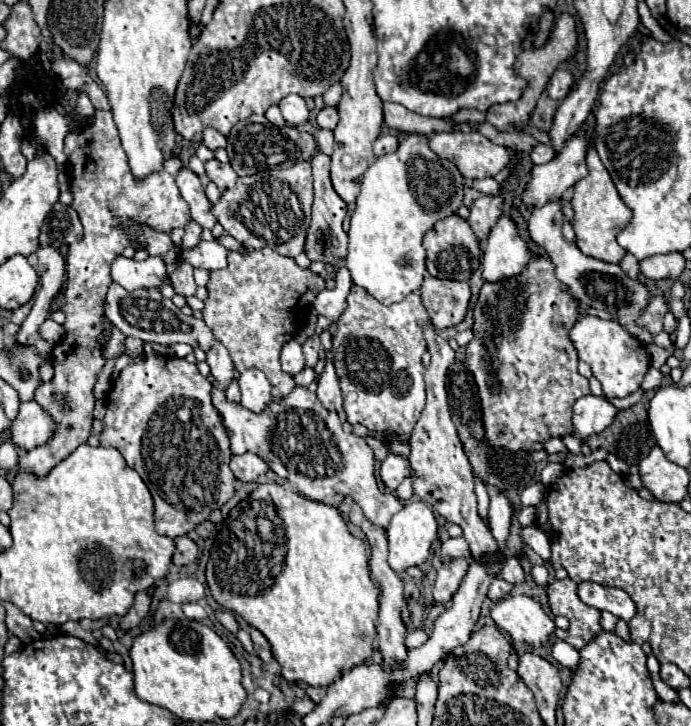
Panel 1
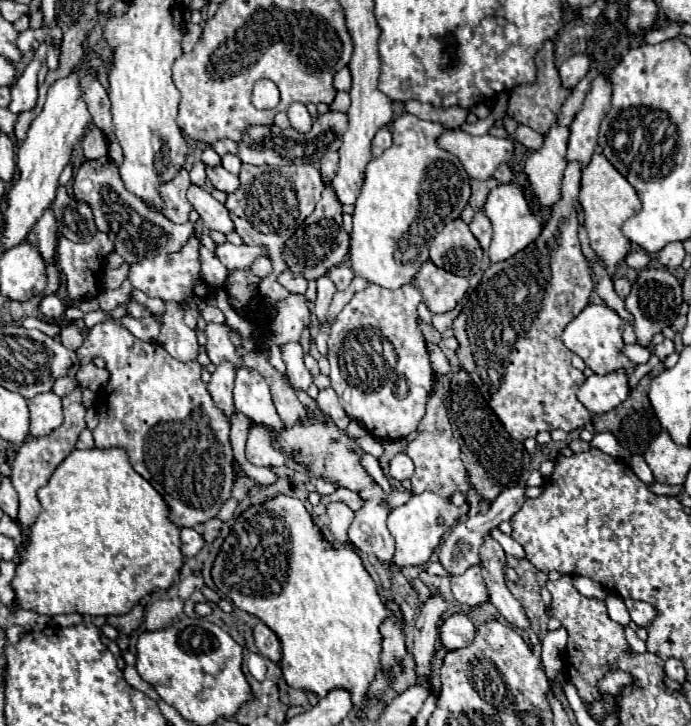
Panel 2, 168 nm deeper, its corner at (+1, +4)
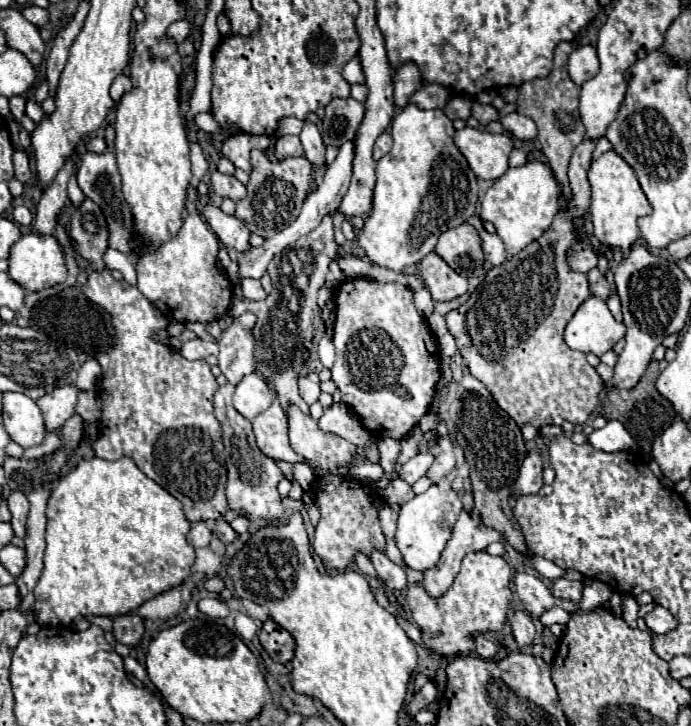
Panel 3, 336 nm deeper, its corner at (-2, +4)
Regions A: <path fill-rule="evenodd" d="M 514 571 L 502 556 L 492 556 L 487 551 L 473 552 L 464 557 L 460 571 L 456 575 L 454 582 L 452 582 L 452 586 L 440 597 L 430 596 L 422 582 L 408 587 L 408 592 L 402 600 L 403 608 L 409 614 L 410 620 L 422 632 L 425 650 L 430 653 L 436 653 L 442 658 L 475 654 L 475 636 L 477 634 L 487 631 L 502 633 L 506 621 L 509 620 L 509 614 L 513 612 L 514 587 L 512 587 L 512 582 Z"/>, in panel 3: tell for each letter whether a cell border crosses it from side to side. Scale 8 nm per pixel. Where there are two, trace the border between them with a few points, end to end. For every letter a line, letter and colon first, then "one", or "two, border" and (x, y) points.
A: one

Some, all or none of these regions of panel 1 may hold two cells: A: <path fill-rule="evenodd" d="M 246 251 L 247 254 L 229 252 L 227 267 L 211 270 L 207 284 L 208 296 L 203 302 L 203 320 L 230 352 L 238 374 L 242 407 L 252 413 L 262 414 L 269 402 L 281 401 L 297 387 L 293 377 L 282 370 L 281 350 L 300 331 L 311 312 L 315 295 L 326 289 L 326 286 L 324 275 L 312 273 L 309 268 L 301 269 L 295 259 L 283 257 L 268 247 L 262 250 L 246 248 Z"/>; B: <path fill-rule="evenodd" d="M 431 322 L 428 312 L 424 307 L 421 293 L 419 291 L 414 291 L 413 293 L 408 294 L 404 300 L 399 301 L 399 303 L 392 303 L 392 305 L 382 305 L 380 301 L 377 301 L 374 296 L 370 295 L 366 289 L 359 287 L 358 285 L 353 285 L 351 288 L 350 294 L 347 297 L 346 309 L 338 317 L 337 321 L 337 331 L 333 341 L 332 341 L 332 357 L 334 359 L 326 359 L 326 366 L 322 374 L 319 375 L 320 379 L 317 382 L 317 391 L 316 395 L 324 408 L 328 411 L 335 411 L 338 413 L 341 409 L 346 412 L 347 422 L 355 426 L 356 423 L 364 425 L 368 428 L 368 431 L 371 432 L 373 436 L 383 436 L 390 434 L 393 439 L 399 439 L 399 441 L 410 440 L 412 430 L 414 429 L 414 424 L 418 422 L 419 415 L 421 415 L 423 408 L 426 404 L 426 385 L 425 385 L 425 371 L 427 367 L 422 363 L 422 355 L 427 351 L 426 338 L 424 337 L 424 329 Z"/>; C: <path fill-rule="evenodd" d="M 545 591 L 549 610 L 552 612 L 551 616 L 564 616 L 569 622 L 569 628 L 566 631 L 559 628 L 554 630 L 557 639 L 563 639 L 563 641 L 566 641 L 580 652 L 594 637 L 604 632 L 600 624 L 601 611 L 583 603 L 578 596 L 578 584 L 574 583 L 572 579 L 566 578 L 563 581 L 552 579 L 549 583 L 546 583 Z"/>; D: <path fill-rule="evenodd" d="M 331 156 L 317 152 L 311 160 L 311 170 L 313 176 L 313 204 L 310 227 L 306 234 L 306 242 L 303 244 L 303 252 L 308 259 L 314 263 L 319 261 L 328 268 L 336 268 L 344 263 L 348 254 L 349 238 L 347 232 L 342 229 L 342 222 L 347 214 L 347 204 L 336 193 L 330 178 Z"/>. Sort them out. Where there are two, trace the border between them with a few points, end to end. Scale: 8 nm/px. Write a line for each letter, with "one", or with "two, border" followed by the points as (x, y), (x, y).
A: two, border (238, 375), (250, 367), (257, 368), (272, 387), (270, 389), (271, 401)
B: two, border (333, 359), (335, 375), (342, 396), (342, 408)
C: one
D: one

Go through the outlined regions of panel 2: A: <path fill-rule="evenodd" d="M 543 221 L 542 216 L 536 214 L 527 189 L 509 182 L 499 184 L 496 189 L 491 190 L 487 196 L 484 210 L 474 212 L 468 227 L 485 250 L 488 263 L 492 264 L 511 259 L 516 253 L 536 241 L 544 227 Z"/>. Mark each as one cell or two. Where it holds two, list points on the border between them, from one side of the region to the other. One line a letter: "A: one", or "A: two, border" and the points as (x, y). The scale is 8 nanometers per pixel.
A: two, border (484, 210), (490, 221), (492, 231), (491, 241), (486, 250)

